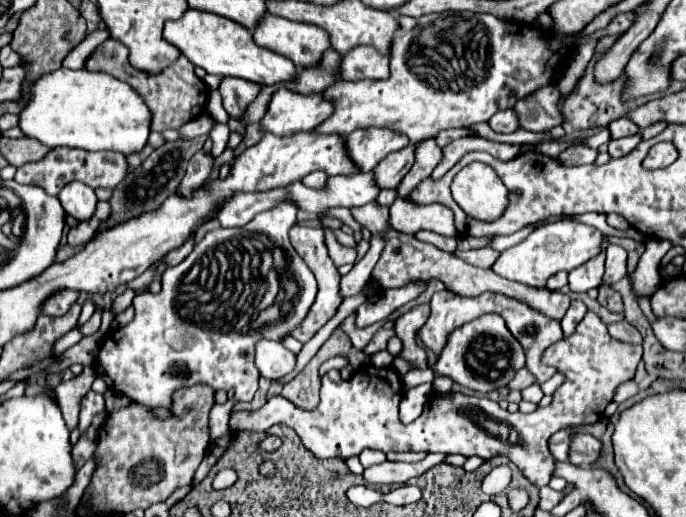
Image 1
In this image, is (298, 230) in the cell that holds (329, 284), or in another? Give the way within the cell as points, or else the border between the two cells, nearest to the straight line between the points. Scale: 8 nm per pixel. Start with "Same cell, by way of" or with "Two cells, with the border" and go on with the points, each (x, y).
Same cell, by way of (321, 270)

